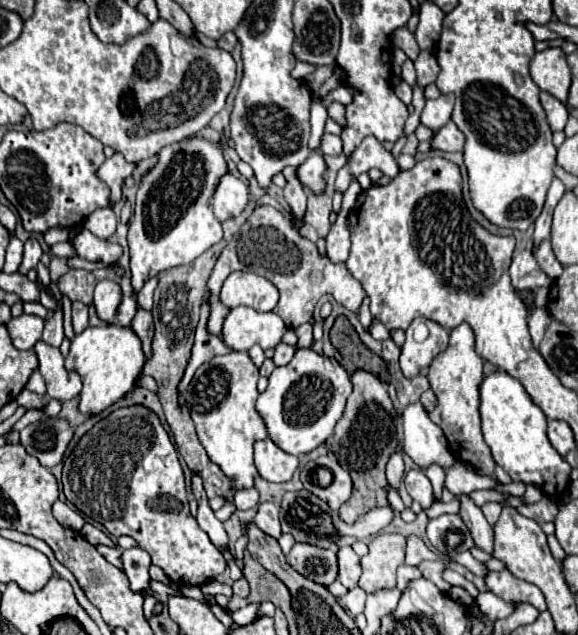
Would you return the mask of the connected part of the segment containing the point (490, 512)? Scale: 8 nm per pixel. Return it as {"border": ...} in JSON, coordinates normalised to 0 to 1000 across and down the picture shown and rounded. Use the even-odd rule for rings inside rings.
{"border":[[[839,792],[832,802],[836,802],[839,817],[843,817],[849,827],[856,827],[860,817],[863,817],[863,808],[867,808],[867,795],[863,795],[863,792]]]}

